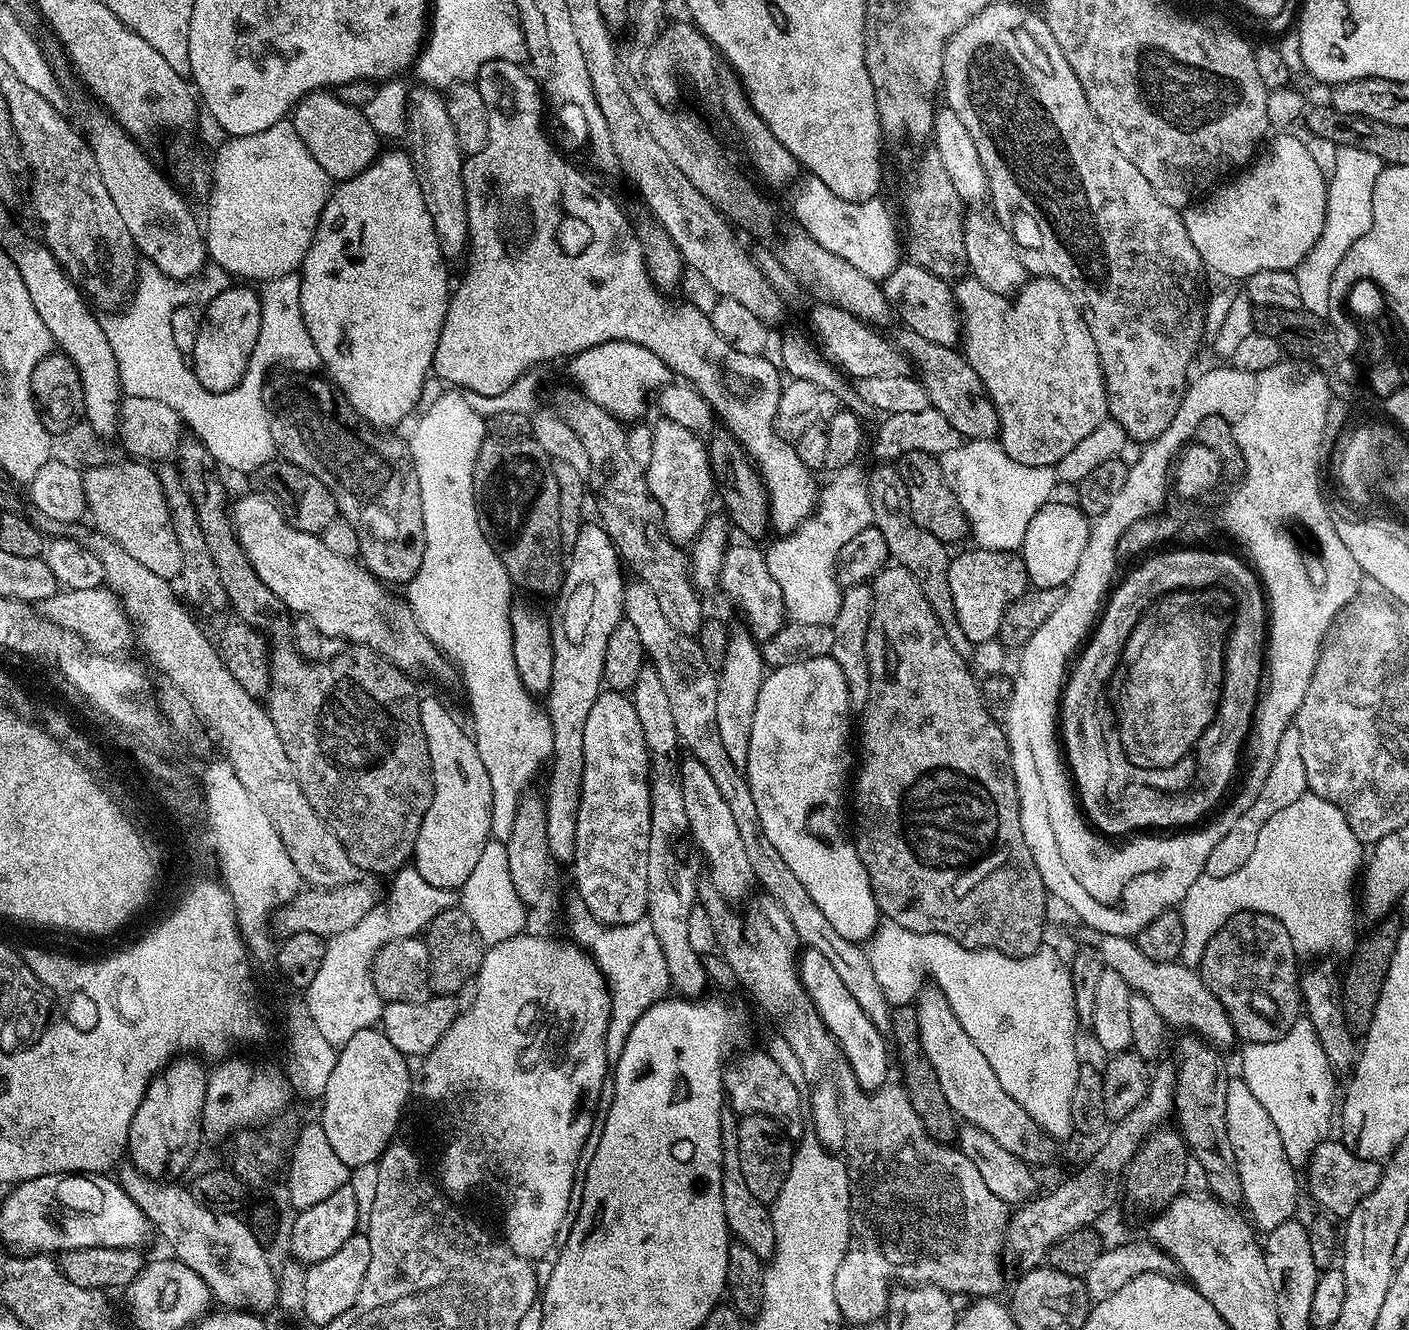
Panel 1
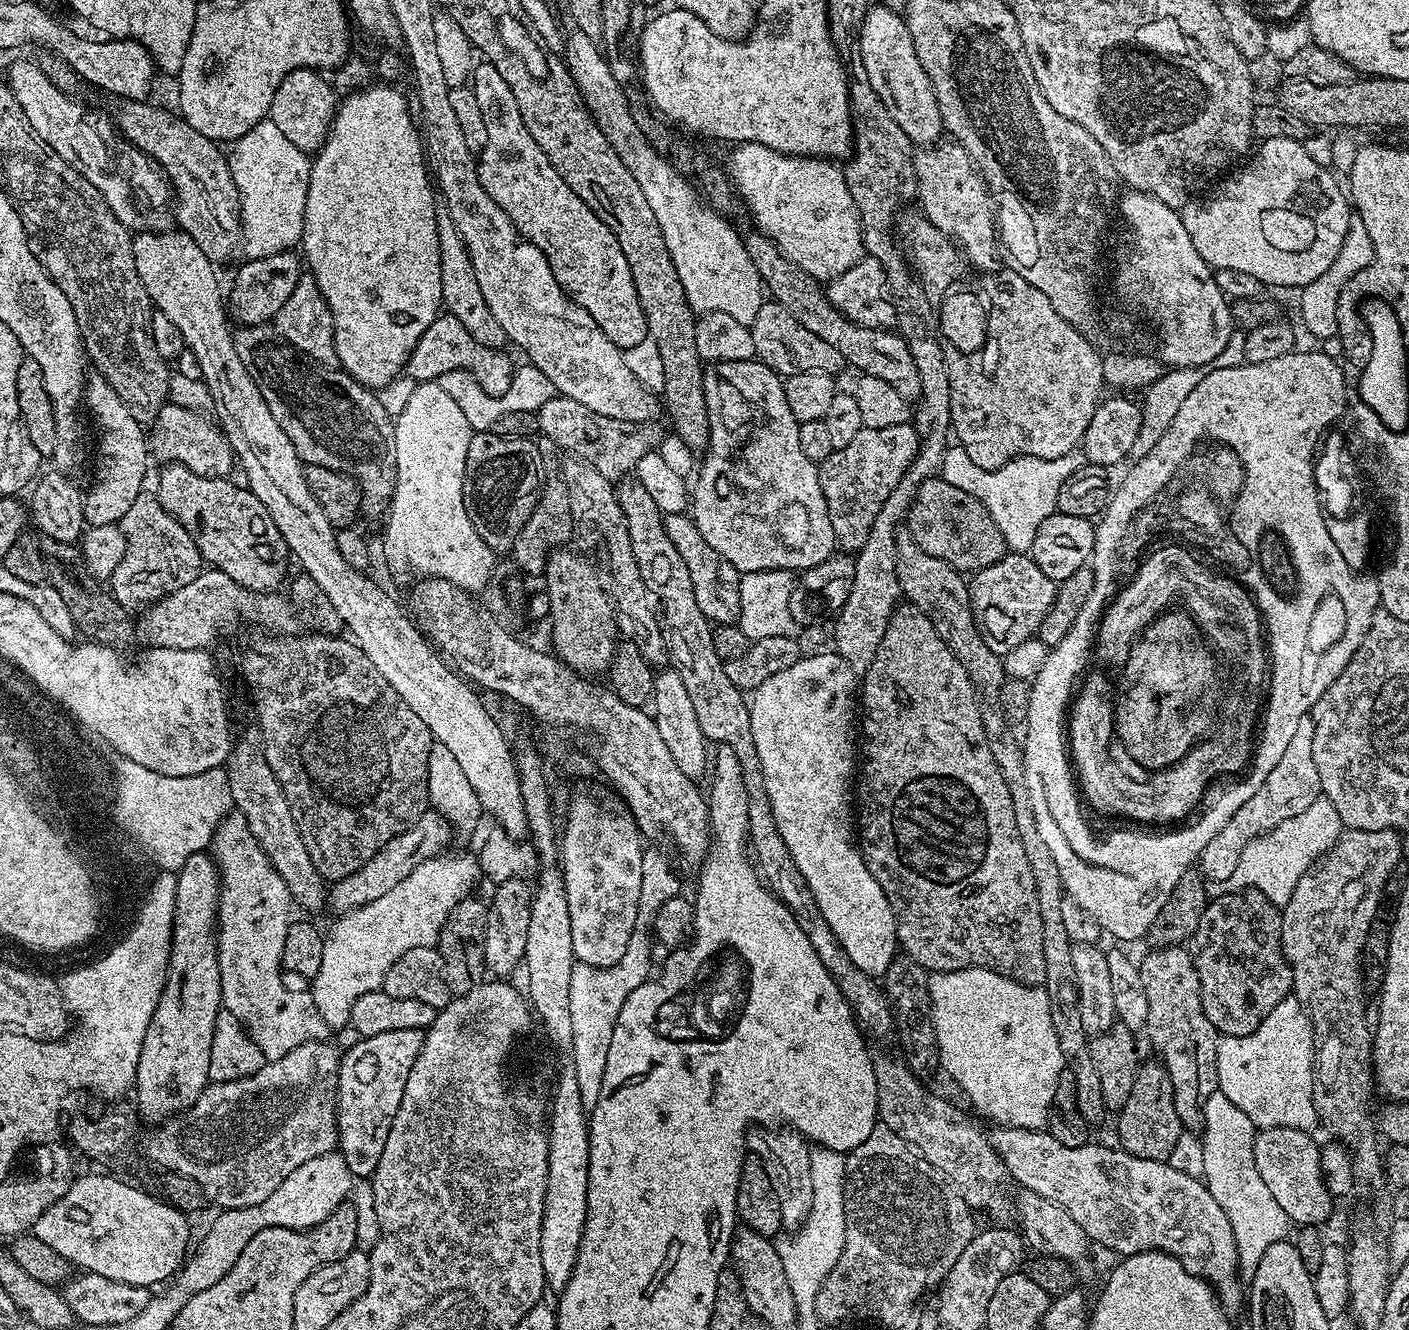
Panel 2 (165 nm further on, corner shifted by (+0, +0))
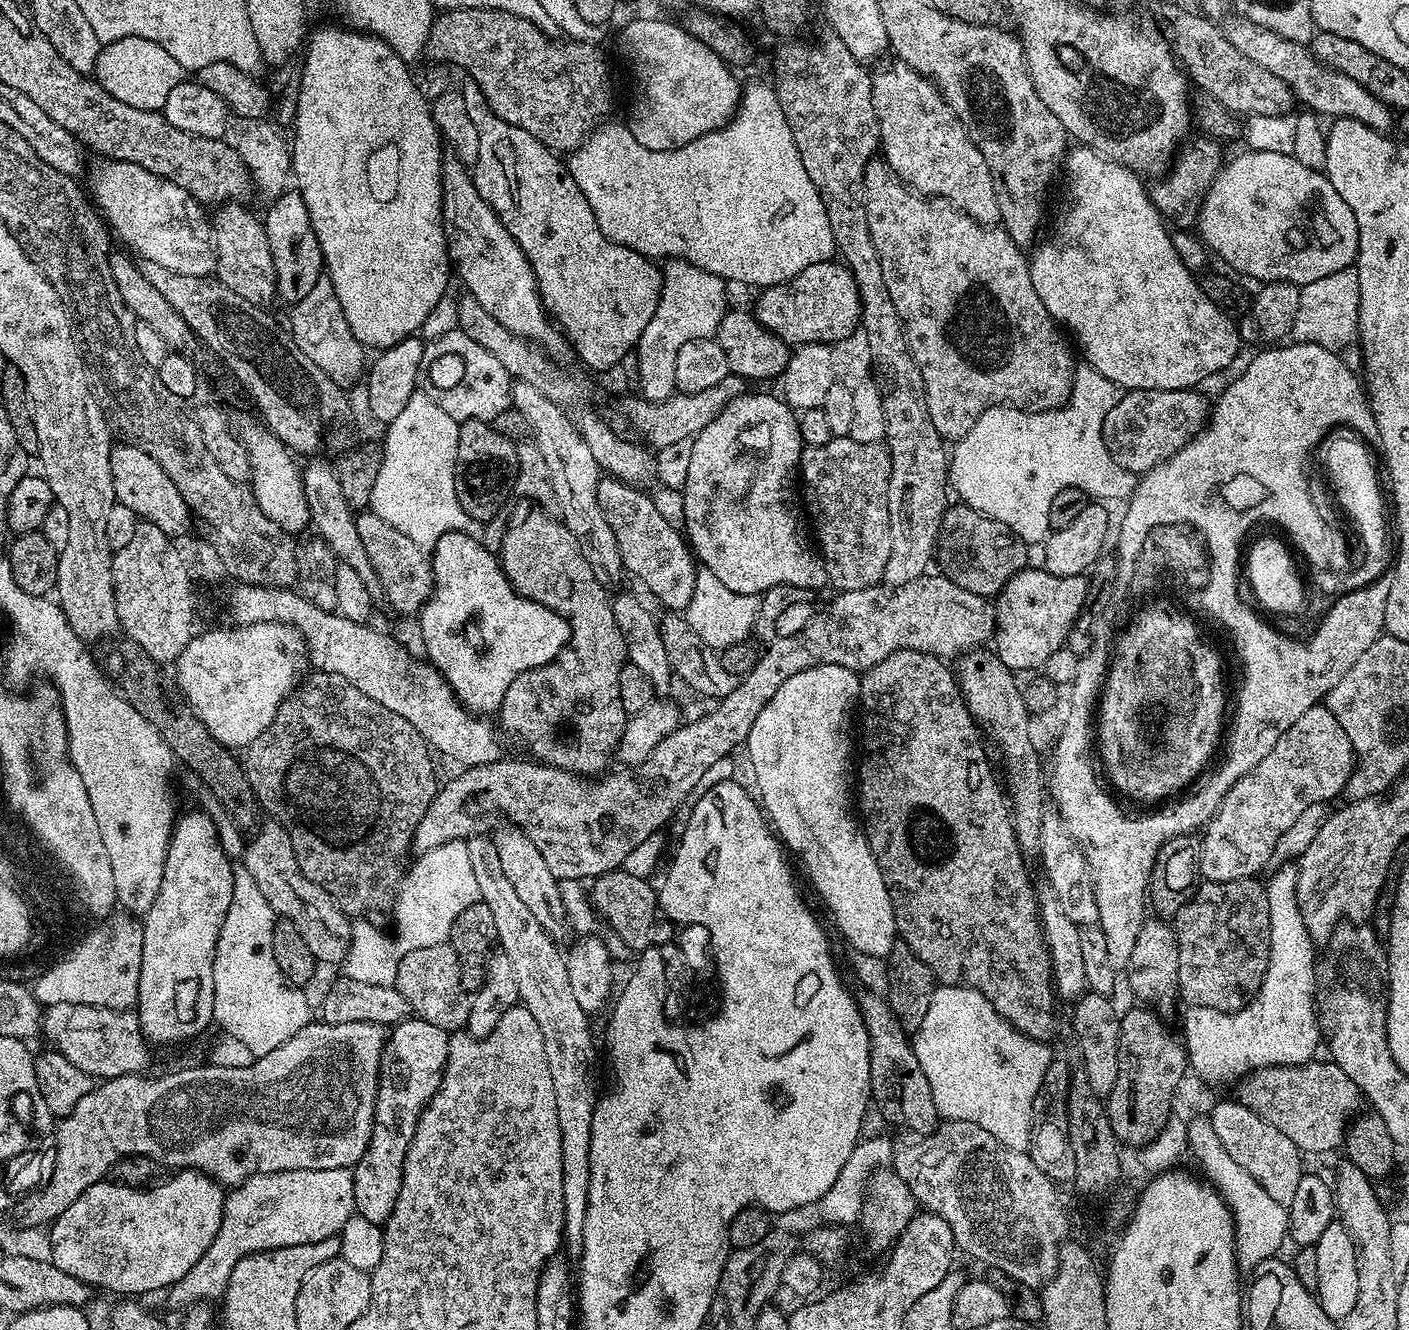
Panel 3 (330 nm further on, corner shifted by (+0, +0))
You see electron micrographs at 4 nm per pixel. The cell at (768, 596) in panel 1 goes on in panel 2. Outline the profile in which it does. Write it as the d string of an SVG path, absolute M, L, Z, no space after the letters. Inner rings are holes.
M683 512L665 515L664 529L666 534L670 534L670 542L674 542L678 554L682 554L686 570L690 570L690 582L694 586L694 598L698 598L698 610L702 610L708 621L717 625L729 623L740 607L736 568L722 559L706 542L706 538L702 538L702 534L698 534L698 526L692 521L691 515Z

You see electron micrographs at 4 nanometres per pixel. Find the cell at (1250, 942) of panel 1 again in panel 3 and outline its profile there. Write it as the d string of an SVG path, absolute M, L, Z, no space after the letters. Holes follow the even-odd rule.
M1249 878L1247 880L1231 880L1230 882L1214 882L1213 880L1201 883L1197 887L1195 894L1182 906L1182 910L1174 917L1174 927L1178 938L1178 978L1180 987L1178 996L1183 1003L1188 1006L1206 1006L1210 1010L1219 1012L1236 1012L1240 1008L1245 1008L1252 1001L1256 992L1264 982L1264 975L1268 969L1268 959L1270 958L1270 902L1268 901L1268 890L1263 883L1259 884L1259 879Z

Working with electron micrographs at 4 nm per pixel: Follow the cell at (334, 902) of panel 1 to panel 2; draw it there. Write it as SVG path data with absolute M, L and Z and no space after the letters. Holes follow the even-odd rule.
M435 810L424 812L413 828L390 838L390 842L386 842L386 846L382 846L382 850L378 850L378 854L374 854L370 862L366 862L366 866L354 870L354 874L346 878L331 881L326 892L327 907L332 907L333 913L339 914L366 906L374 902L374 898L382 898L386 890L398 886L398 882L403 882L406 874L422 866L422 862L441 855L447 849L444 847L451 836L454 836L454 829L442 813Z

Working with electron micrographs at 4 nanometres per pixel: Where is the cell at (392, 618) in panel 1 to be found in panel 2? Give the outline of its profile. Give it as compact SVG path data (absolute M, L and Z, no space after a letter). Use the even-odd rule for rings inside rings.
M165 463L155 495L172 517L194 538L201 561L230 574L234 582L252 592L270 592L279 589L280 568L272 561L272 548L285 551L284 539L270 518L270 510L258 502L247 487L231 484L231 479L202 478L194 470L186 470L181 464ZM240 487L240 488L239 488ZM209 560L209 561L208 561Z

